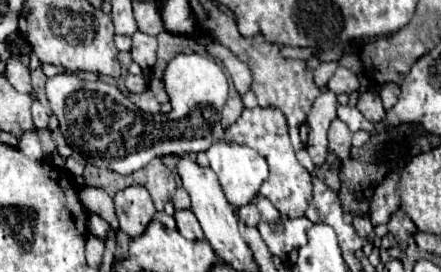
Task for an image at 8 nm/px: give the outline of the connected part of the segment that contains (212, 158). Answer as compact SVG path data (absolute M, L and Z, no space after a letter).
M218 141L208 151L198 155L198 163L208 165L218 175L224 195L226 195L228 203L234 205L234 207L242 207L244 203L250 203L256 197L256 193L258 193L260 185L264 183L264 179L268 177L266 159L260 157L256 151L252 151L246 145L232 145L232 143Z

